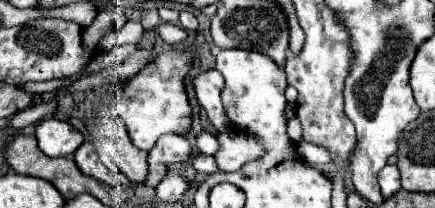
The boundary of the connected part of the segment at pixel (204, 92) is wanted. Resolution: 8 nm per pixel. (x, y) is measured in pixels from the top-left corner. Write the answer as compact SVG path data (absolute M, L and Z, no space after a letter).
M208 70L208 72L198 74L194 78L194 88L196 88L196 96L198 96L200 106L206 110L206 114L208 114L210 122L216 126L216 130L230 132L232 122L228 120L224 106L222 106L222 100L220 100L220 94L224 90L224 78L220 76L220 72Z

